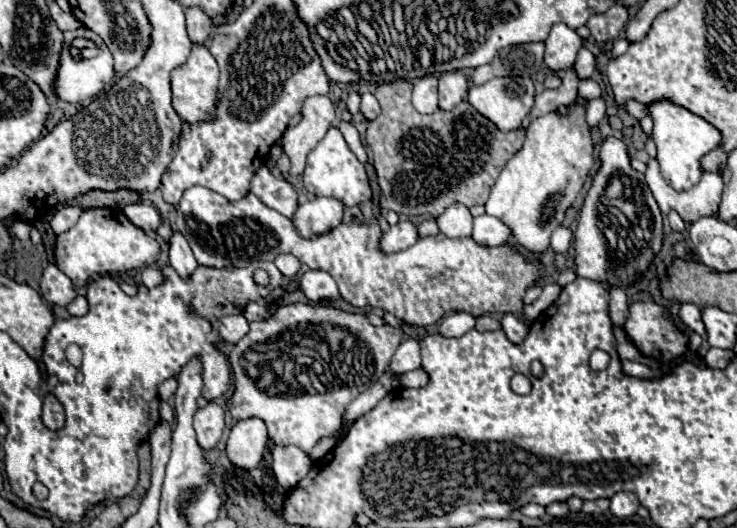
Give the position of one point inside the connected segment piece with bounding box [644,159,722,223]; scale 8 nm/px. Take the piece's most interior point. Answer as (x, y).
(703, 199)

